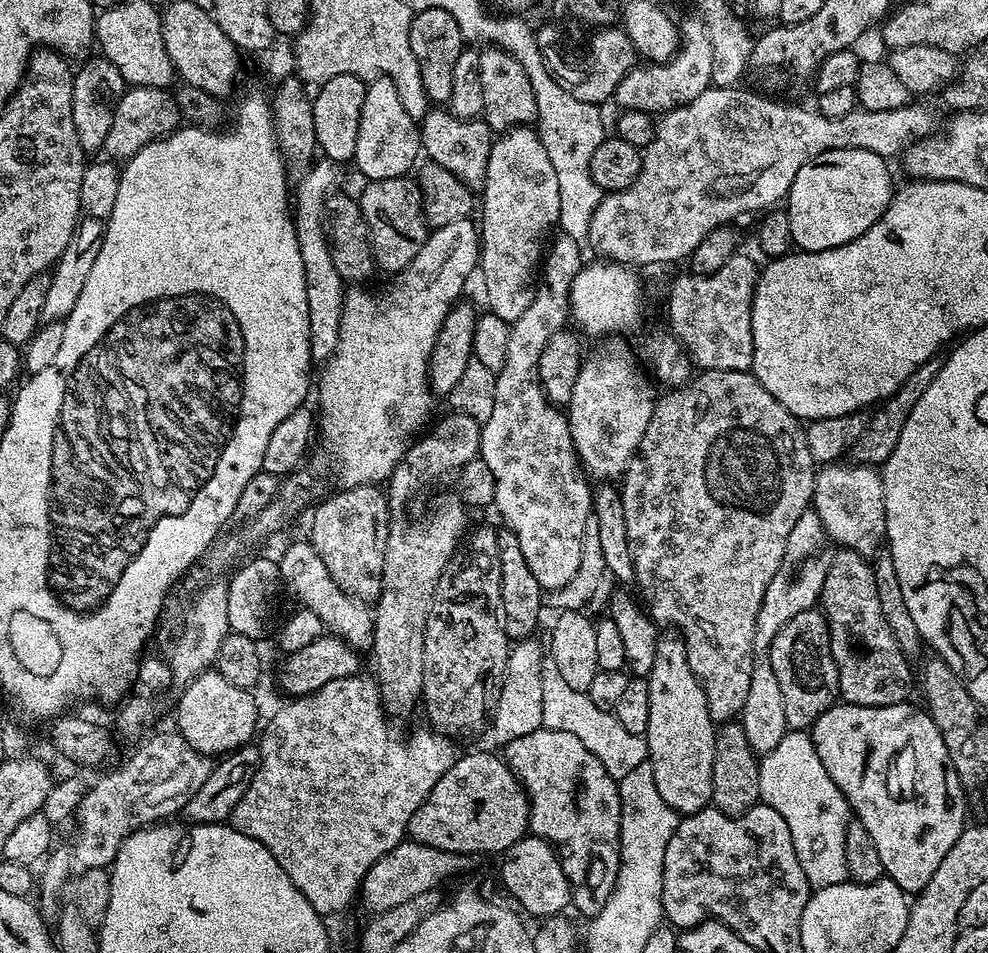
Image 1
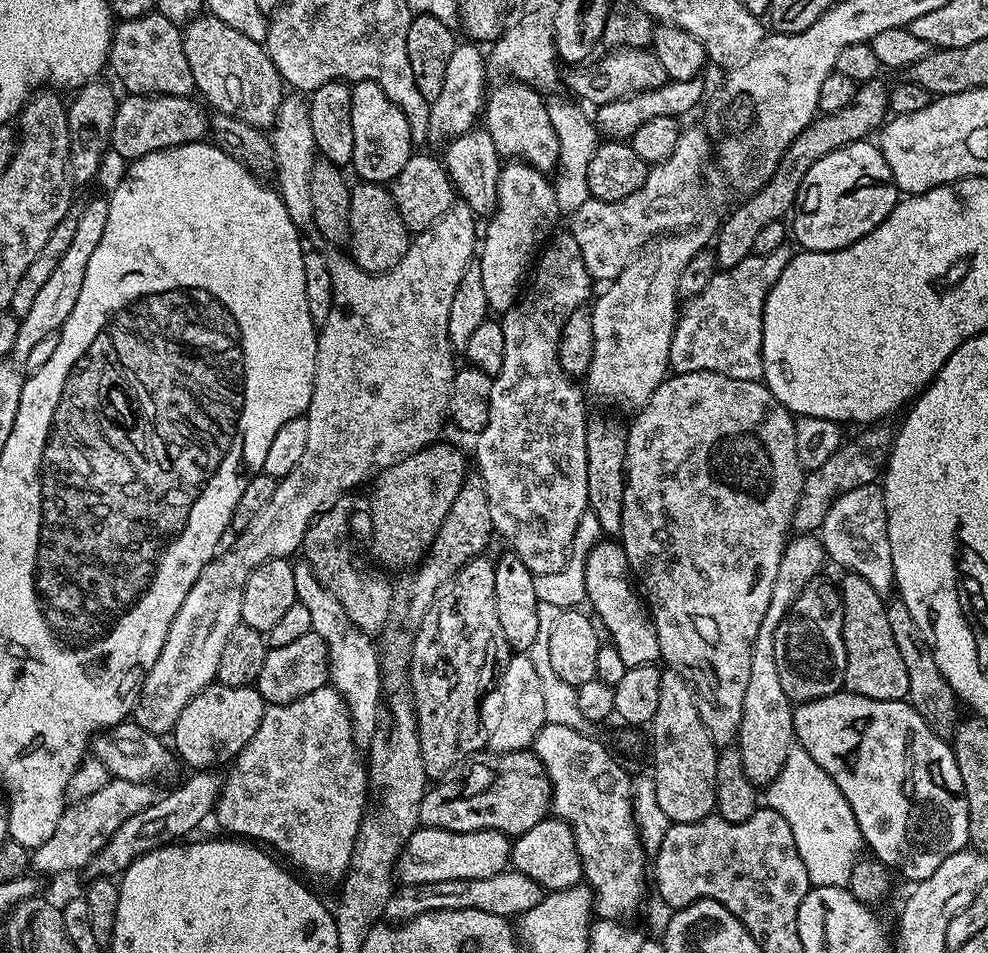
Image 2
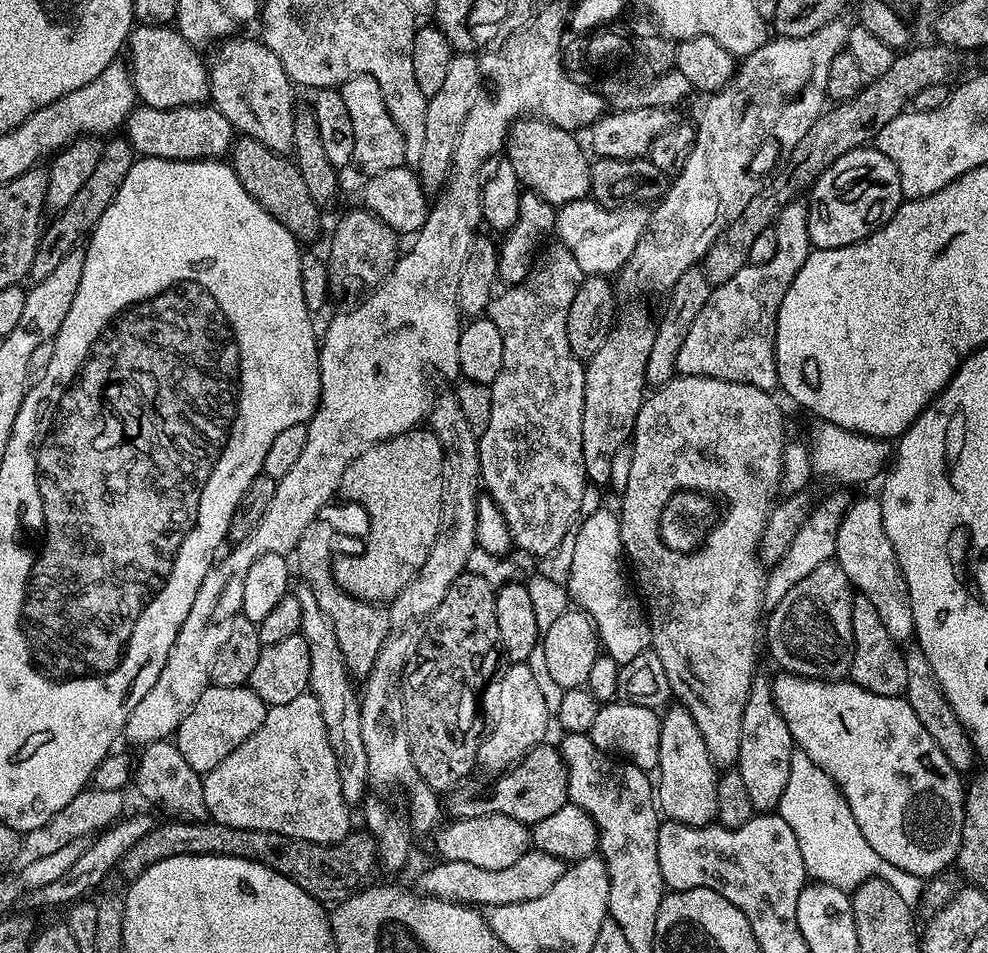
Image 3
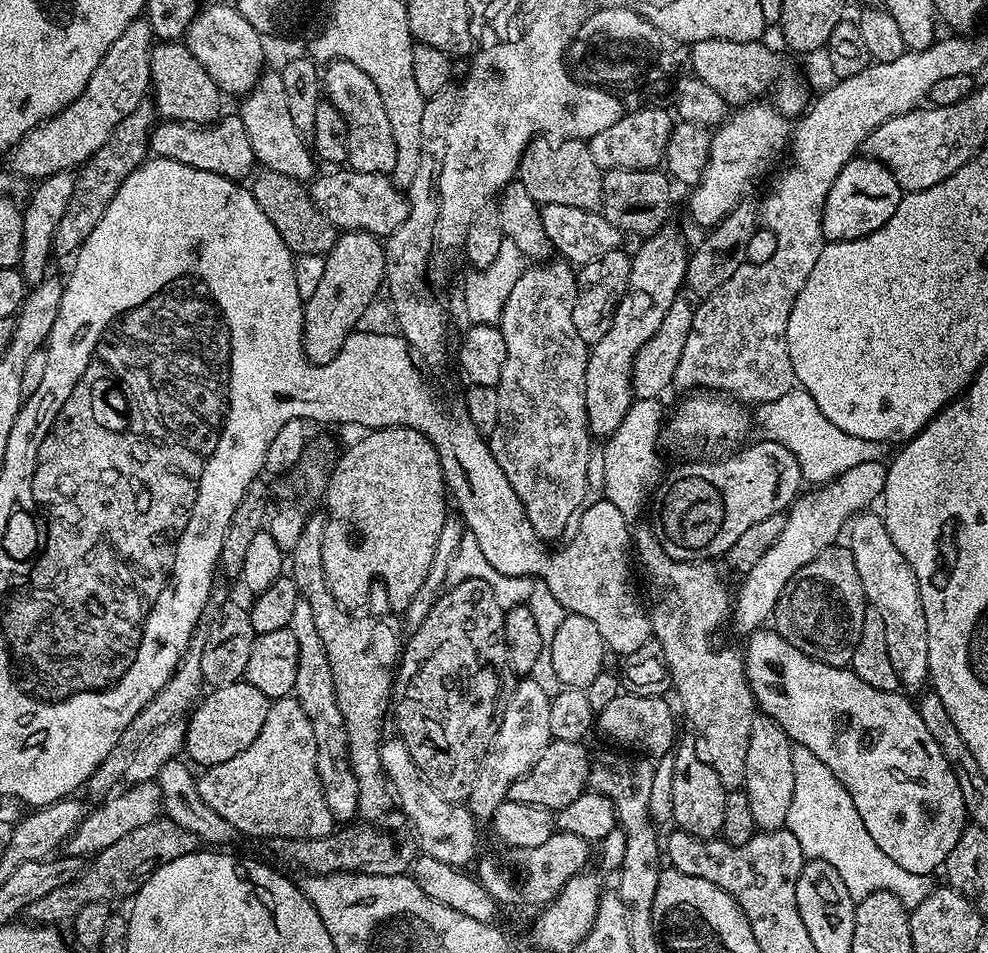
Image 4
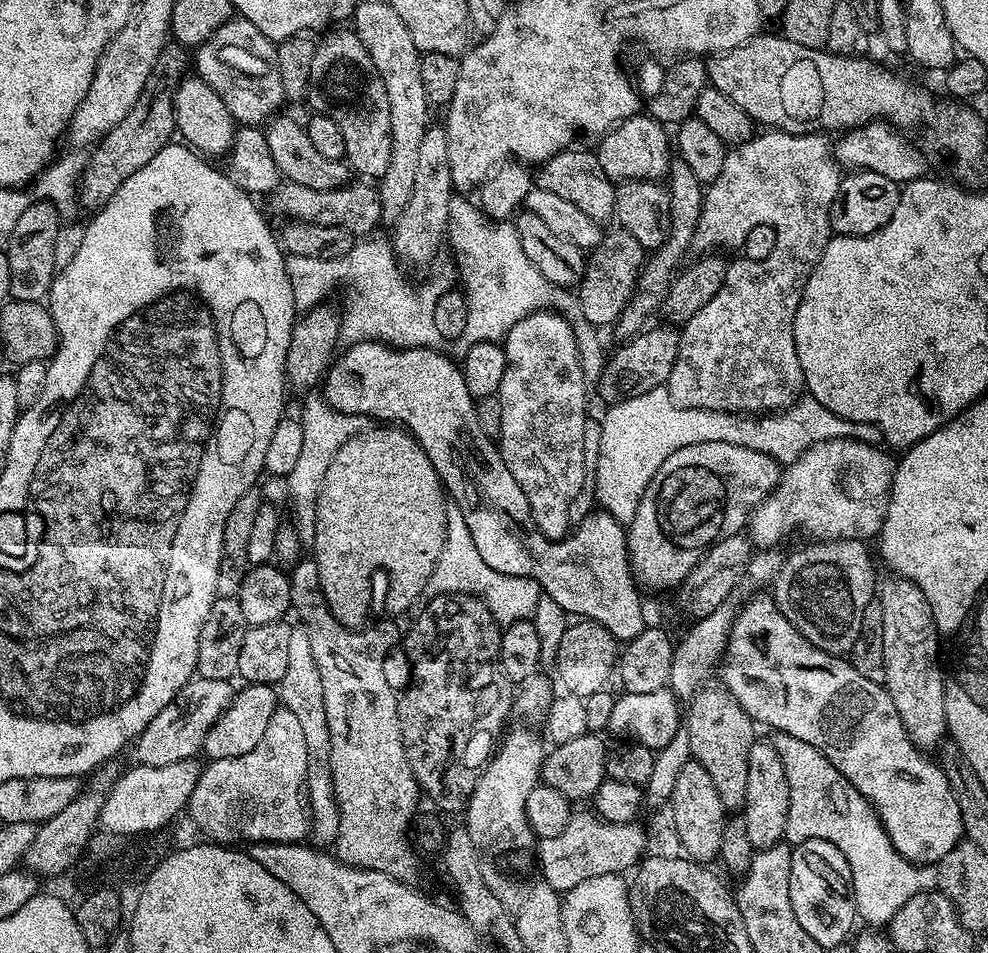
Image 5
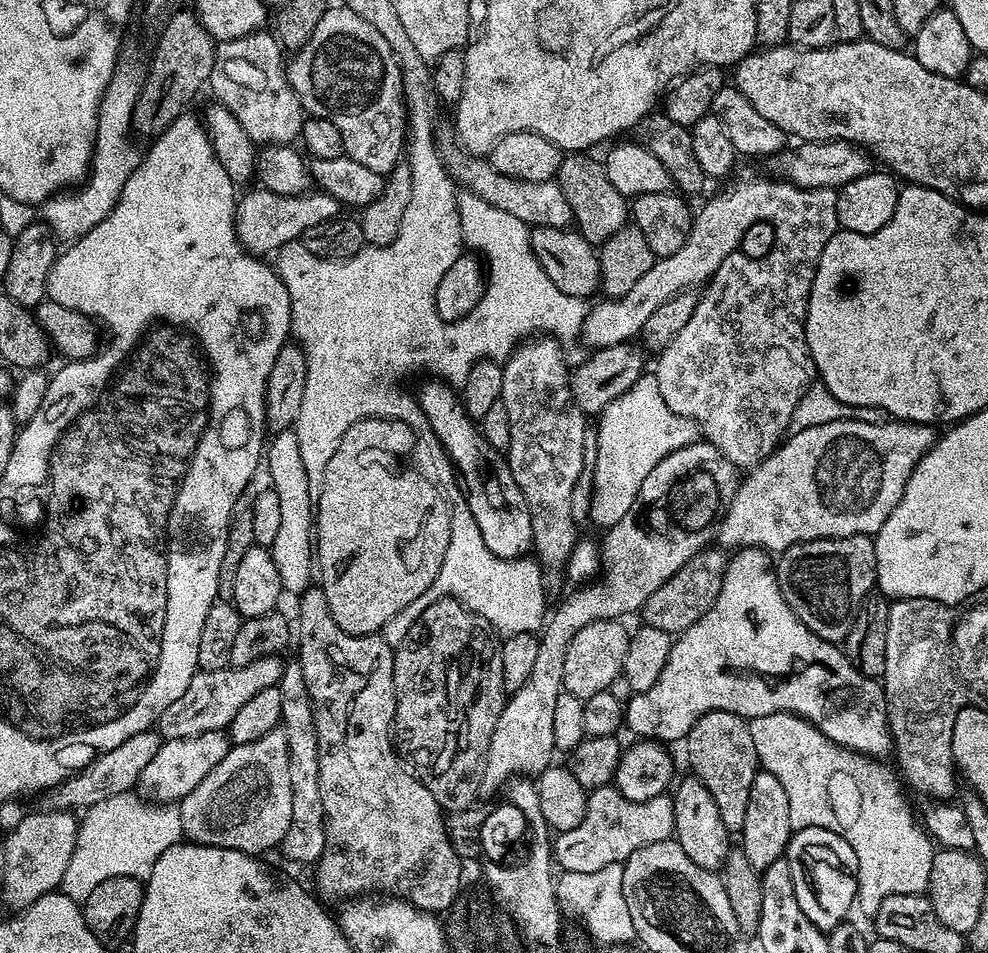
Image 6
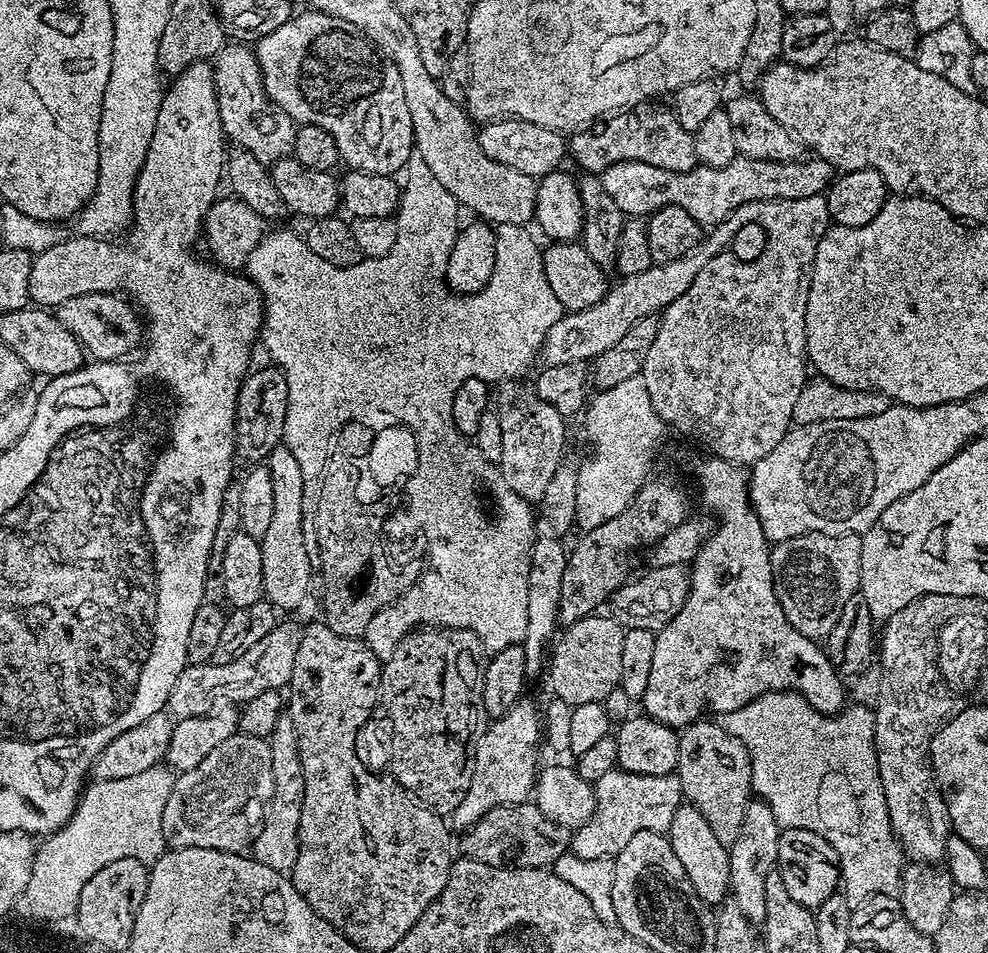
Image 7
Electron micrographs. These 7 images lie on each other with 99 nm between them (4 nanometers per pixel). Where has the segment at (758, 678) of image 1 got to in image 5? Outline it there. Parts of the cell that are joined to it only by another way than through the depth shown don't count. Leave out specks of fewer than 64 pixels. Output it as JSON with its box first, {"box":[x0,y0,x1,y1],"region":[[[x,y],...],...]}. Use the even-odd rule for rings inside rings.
{"box":[742,738,790,849],"region":[[[757,738],[750,746],[750,758],[746,758],[746,802],[742,809],[753,849],[769,848],[784,840],[789,810],[790,782],[786,782],[782,757],[771,739]]]}

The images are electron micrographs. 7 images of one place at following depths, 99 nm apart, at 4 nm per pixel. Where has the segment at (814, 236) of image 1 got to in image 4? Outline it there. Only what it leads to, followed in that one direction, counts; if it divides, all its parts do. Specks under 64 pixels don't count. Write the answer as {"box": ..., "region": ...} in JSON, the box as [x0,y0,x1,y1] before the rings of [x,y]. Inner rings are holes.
{"box":[822,158,902,242],"region":[[[853,158],[842,166],[826,195],[822,230],[828,242],[857,240],[881,228],[894,214],[902,193],[894,174],[885,164],[867,158]]]}

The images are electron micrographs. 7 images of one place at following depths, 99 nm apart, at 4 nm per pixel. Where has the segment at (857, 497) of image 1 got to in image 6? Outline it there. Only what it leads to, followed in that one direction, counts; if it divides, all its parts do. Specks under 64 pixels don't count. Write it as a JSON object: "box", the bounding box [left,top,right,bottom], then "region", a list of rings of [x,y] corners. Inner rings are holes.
{"box":[882,594,961,802],"region":[[[914,594],[905,600],[895,600],[889,605],[888,621],[886,622],[886,670],[882,677],[882,687],[884,697],[886,698],[886,714],[888,715],[888,728],[892,732],[892,746],[894,749],[894,757],[896,756],[895,767],[900,767],[899,775],[902,777],[903,783],[908,784],[916,792],[921,792],[927,799],[932,802],[948,802],[957,795],[956,780],[958,781],[958,770],[952,761],[952,743],[954,742],[954,722],[956,715],[960,712],[961,701],[955,700],[952,695],[955,694],[956,688],[958,692],[958,676],[952,673],[952,660],[954,661],[954,616],[952,620],[952,612],[946,605],[936,601],[939,599],[931,598],[922,594]]]}

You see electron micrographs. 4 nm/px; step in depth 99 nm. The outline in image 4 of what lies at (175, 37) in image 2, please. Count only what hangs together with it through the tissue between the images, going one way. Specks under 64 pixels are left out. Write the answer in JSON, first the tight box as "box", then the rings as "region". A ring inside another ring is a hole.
{"box":[150,42,222,124],"region":[[[160,42],[152,49],[150,58],[150,96],[154,107],[165,120],[190,122],[191,124],[213,124],[222,115],[220,99],[222,93],[219,86],[206,74],[202,62],[190,54],[187,43]]]}

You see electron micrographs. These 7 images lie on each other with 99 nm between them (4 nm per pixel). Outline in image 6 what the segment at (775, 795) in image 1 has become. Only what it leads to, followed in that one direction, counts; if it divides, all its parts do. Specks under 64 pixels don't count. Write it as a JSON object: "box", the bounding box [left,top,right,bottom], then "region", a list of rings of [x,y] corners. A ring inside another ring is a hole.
{"box":[748,712,934,918],"region":[[[793,712],[766,714],[762,718],[754,718],[748,721],[748,729],[750,738],[754,741],[759,767],[774,774],[774,778],[778,778],[778,782],[782,782],[782,787],[786,789],[786,798],[790,798],[792,829],[818,826],[822,830],[833,831],[844,838],[854,850],[857,859],[855,875],[858,908],[861,908],[868,918],[875,917],[878,906],[882,906],[887,896],[919,896],[927,893],[934,841],[918,823],[917,817],[916,820],[912,817],[912,810],[900,793],[901,781],[894,775],[891,767],[888,769],[884,762],[863,752],[853,752],[850,748],[843,748],[841,744],[830,742],[826,734],[822,734],[811,722],[802,716],[794,715]]]}

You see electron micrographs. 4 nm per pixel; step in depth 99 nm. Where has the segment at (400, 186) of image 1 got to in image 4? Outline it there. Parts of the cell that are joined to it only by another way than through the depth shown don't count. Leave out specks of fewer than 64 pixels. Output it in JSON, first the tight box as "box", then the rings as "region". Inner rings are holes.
{"box":[302,232,384,366],"region":[[[340,232],[334,246],[324,256],[322,278],[304,305],[302,346],[314,366],[328,366],[344,348],[344,339],[364,316],[384,284],[384,245],[381,237],[368,232]]]}

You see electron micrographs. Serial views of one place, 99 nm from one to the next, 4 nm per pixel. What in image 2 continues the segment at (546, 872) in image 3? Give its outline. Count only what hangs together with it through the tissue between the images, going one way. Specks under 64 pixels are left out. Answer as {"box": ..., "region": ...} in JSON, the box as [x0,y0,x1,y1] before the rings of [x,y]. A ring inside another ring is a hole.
{"box":[383,870,542,925],"region":[[[505,870],[494,874],[494,878],[450,878],[450,882],[426,882],[397,887],[386,902],[383,919],[397,925],[415,916],[438,910],[482,910],[495,916],[519,918],[524,912],[538,906],[541,899],[542,890],[538,882],[526,878],[526,874],[521,872]]]}

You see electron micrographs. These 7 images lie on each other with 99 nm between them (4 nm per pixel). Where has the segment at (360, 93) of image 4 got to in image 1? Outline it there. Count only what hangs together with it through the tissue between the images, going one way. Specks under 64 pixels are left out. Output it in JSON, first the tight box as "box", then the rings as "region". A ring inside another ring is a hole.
{"box":[354,76,421,179],"region":[[[385,76],[371,81],[362,102],[362,119],[358,122],[358,146],[354,157],[354,165],[364,175],[363,179],[407,177],[411,173],[408,171],[417,167],[416,155],[419,157],[421,152],[420,129],[417,121],[412,120],[402,107],[398,86],[394,86],[394,82]]]}

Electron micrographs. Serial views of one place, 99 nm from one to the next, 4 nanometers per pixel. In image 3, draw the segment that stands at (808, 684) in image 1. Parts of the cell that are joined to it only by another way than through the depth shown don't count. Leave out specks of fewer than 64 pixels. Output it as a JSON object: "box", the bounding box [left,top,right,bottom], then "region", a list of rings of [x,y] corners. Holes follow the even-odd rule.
{"box":[766,562,854,680],"region":[[[829,562],[818,566],[802,578],[797,585],[793,586],[788,594],[775,608],[771,609],[769,620],[766,620],[766,628],[768,624],[768,652],[776,659],[776,664],[780,670],[784,672],[792,672],[795,676],[811,676],[814,680],[842,680],[845,679],[852,671],[852,655],[854,654],[854,626],[850,624],[850,614],[852,613],[852,601],[854,599],[854,589],[850,581],[846,578],[846,574],[840,569],[839,564]]]}

